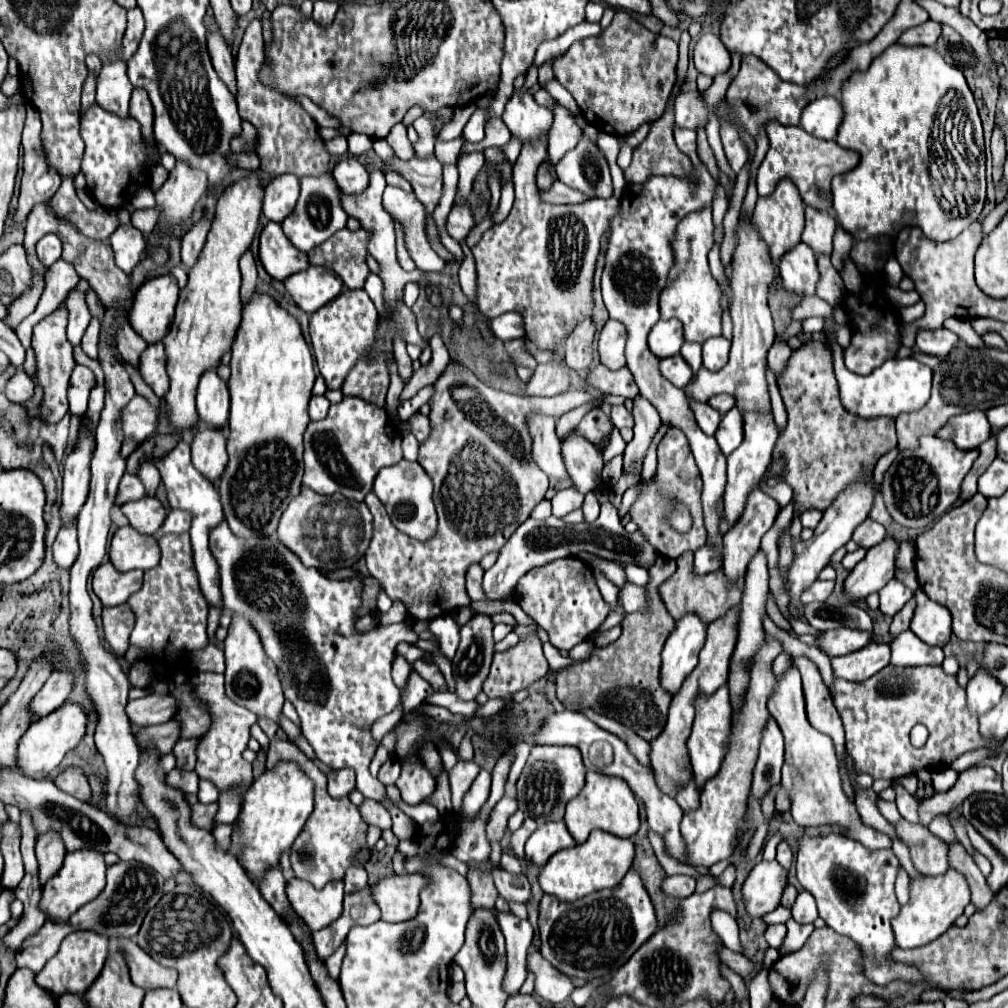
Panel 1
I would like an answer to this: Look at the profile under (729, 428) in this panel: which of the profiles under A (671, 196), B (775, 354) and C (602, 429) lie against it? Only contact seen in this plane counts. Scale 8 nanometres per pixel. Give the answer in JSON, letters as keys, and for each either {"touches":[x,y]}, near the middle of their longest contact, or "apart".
{"A":{"touches":[718,446]},"B":"apart","C":"apart"}

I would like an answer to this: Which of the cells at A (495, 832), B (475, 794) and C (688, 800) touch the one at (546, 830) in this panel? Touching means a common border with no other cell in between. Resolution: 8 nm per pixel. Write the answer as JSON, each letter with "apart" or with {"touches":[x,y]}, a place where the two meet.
{"A":"apart","B":"apart","C":"apart"}

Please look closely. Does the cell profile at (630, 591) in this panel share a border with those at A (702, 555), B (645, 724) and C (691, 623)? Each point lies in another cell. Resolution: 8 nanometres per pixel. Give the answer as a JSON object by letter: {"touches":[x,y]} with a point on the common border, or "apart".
{"A":"apart","B":{"touches":[644,608]},"C":"apart"}

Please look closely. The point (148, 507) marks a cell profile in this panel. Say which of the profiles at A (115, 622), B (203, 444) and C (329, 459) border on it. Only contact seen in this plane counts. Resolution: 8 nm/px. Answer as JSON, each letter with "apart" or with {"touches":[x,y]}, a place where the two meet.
{"A":"apart","B":"apart","C":"apart"}

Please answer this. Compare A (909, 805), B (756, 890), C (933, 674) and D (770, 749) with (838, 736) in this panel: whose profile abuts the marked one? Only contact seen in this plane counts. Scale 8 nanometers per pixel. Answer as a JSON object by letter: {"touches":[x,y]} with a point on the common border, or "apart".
{"A":"apart","B":"apart","C":{"touches":[840,719]},"D":"apart"}

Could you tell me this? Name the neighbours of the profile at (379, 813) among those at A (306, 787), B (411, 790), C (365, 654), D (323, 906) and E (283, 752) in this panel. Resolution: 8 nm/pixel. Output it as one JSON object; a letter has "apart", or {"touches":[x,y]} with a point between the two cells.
{"A":"apart","B":"apart","C":{"touches":[374,799]},"D":"apart","E":{"touches":[361,817]}}

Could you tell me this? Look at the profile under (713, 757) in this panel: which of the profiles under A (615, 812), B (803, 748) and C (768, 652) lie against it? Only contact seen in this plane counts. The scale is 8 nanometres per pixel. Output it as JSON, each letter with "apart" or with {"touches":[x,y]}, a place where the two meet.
{"A":"apart","B":"apart","C":{"touches":[725,753]}}

